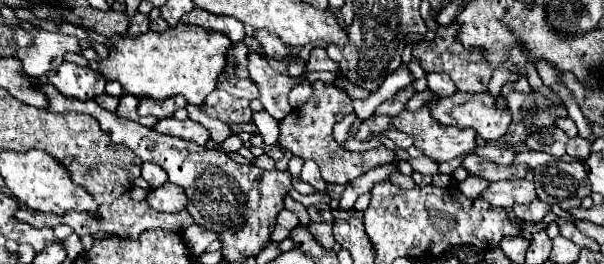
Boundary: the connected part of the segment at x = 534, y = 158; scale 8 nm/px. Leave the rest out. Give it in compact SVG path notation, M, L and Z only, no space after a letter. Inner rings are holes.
M526 151L522 152L517 155L517 158L513 161L512 165L519 165L519 164L529 164L532 168L535 168L539 165L545 165L549 162L579 162L577 158L571 158L569 154L565 154L561 157L555 157L546 152L541 151Z

